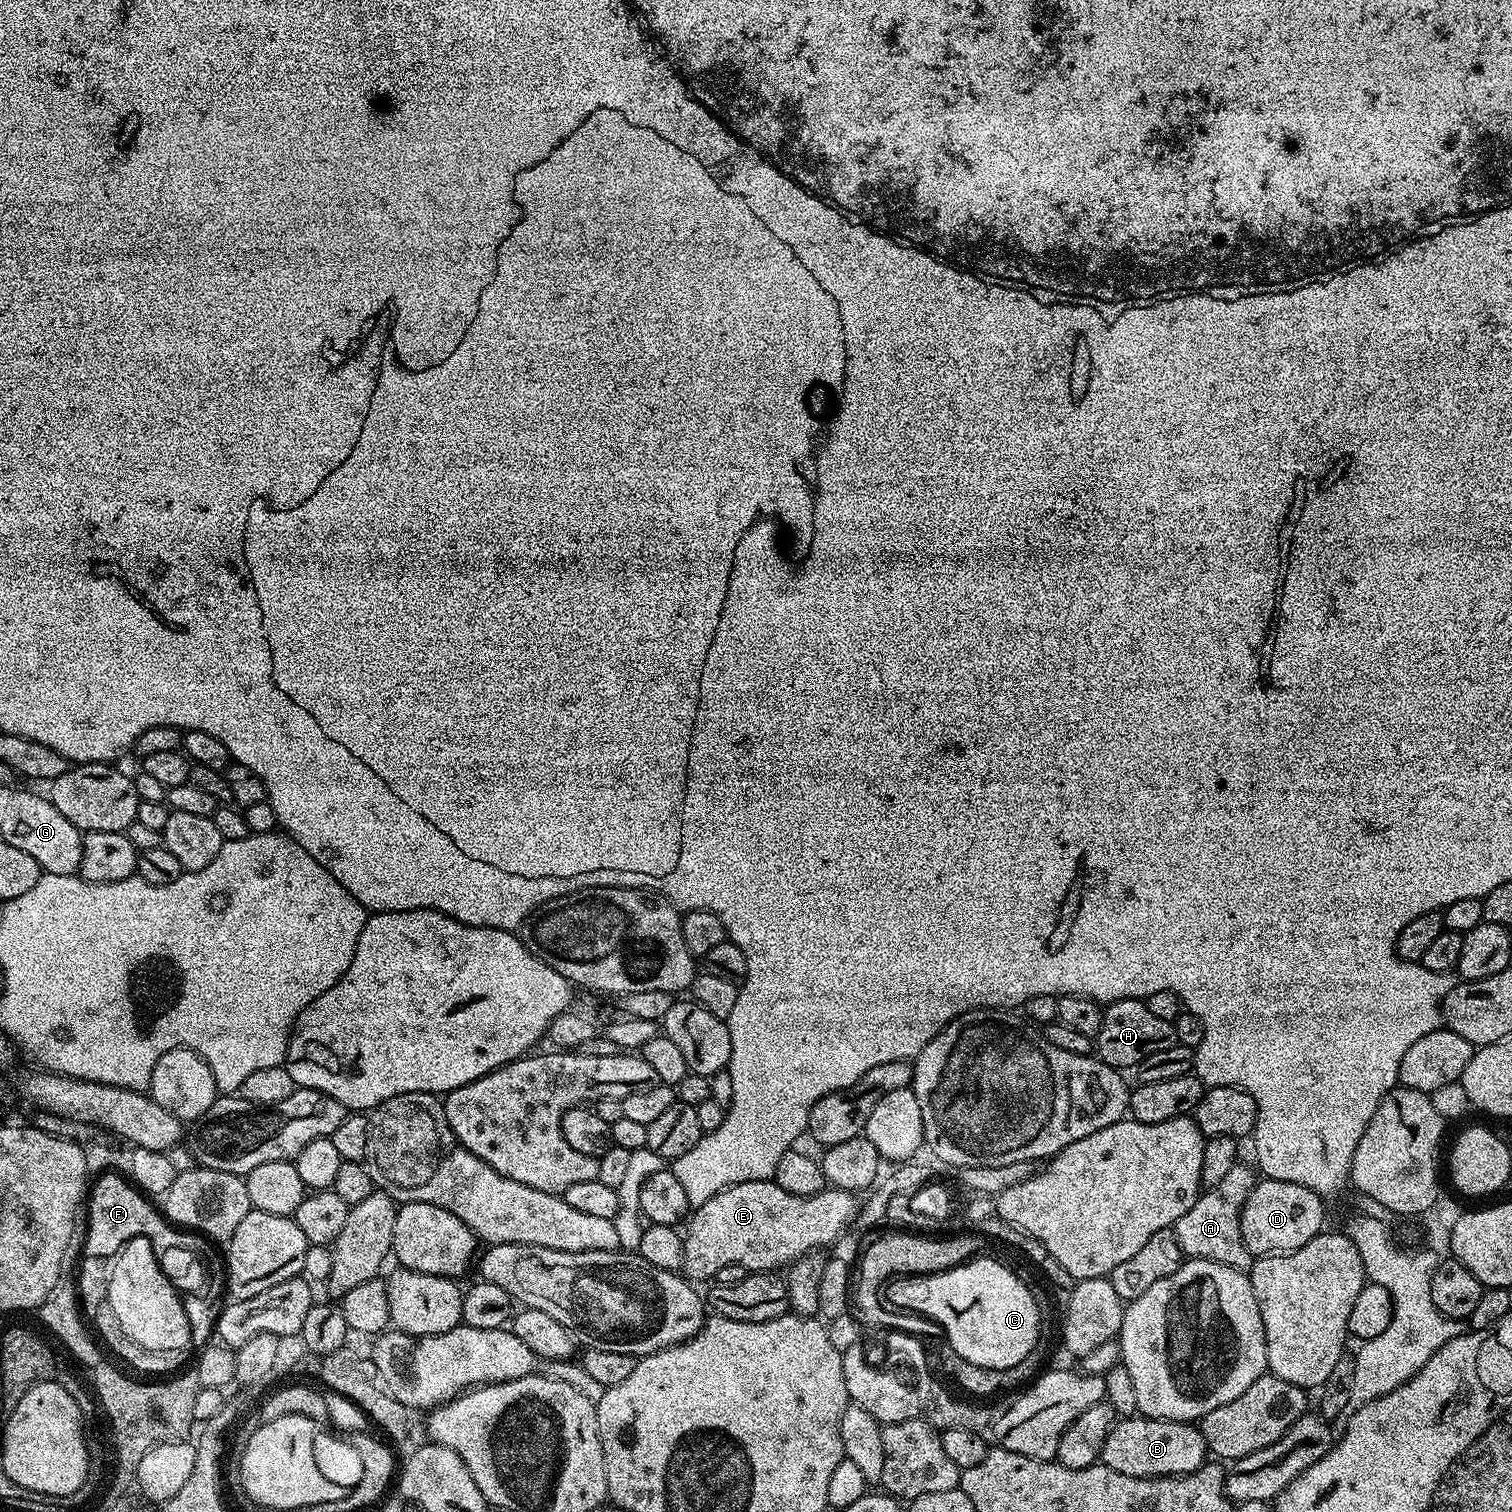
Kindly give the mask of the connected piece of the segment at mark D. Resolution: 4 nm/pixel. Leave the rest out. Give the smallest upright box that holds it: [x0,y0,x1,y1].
[1240,1179,1325,1258]

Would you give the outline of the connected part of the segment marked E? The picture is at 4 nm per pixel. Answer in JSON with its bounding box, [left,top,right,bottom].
[682,1179,858,1282]

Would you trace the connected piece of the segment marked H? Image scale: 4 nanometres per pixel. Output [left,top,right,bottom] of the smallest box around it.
[1094,1000,1176,1070]

